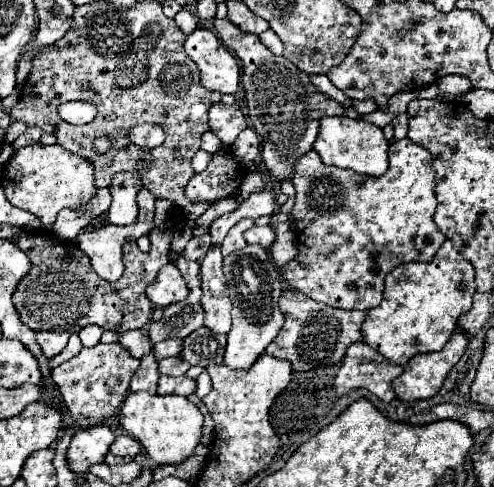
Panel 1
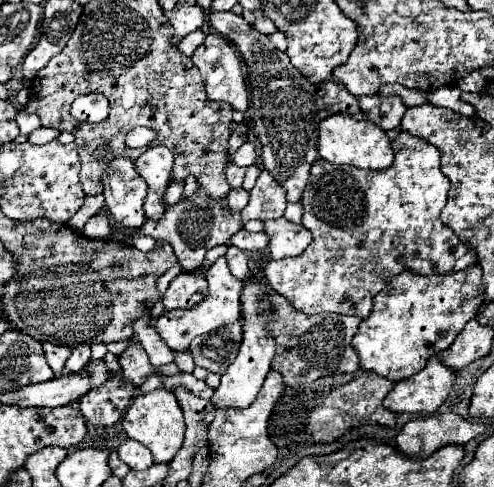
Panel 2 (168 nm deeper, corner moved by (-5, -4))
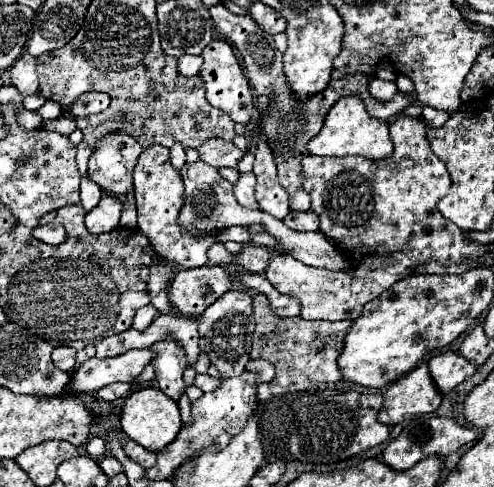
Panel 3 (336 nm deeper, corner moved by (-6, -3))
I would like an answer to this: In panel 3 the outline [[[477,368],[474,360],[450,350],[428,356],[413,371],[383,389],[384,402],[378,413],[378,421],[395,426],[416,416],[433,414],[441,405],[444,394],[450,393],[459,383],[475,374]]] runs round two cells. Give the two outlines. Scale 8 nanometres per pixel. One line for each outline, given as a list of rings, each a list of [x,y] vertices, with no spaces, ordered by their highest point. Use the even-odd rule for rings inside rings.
[[[450,350],[428,356],[426,363],[442,394],[450,393],[459,383],[475,374],[478,368],[474,360]]]
[[[426,361],[383,389],[383,407],[378,421],[395,426],[416,416],[433,414],[441,405],[444,394],[431,377]]]

